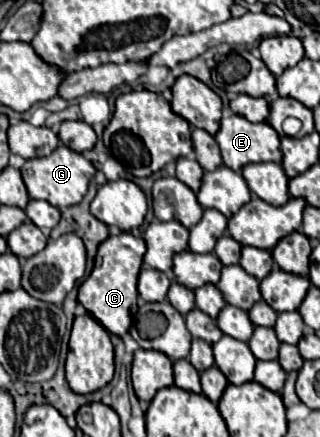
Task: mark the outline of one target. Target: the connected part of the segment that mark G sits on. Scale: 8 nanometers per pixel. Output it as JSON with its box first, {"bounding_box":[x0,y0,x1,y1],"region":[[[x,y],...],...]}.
{"bounding_box":[20,144,96,208],"region":[[[60,144],[50,156],[26,160],[24,166],[20,168],[20,172],[22,172],[22,180],[24,180],[26,188],[28,188],[30,198],[46,200],[56,208],[68,208],[68,206],[80,204],[82,196],[88,190],[90,180],[96,174],[96,168],[82,154],[76,154],[74,150],[68,150],[68,146]]]}

